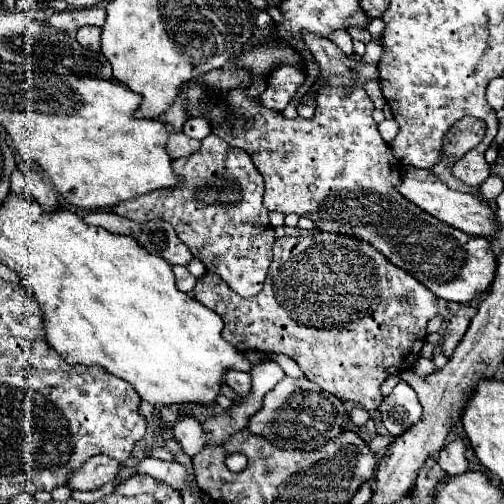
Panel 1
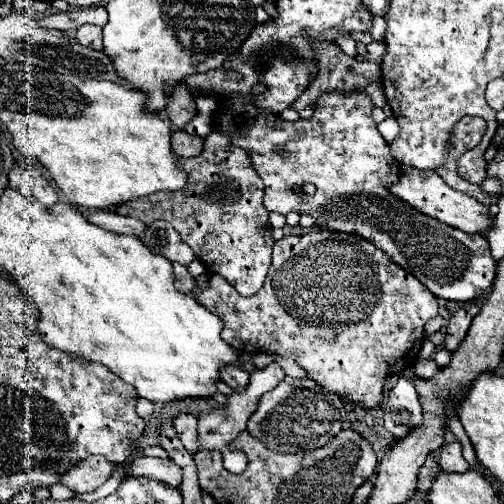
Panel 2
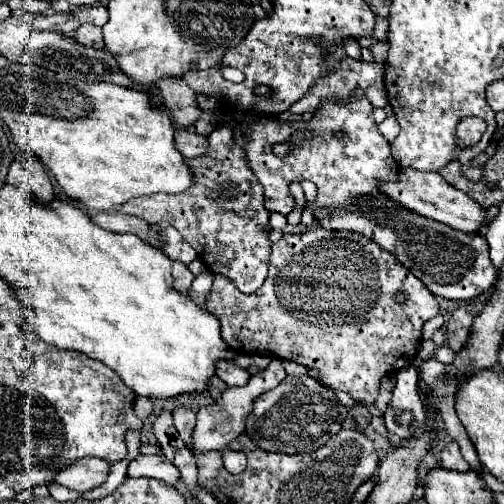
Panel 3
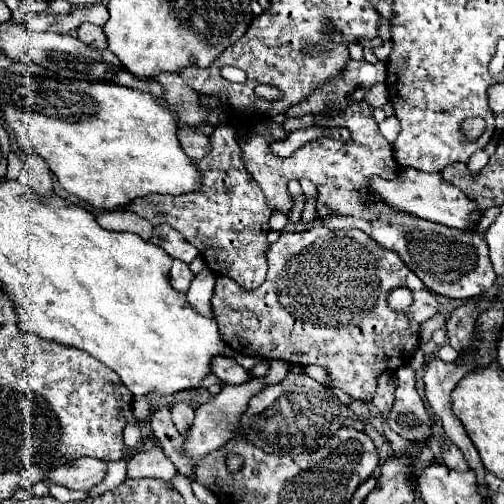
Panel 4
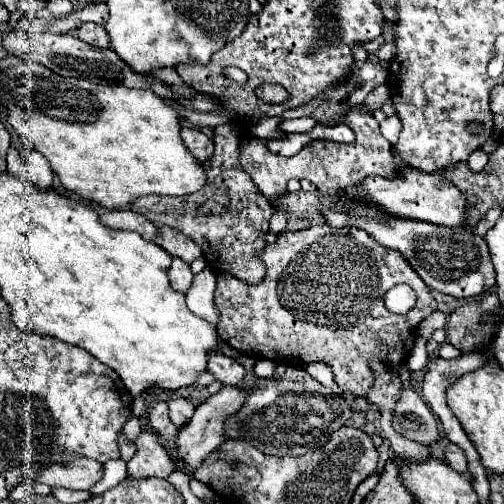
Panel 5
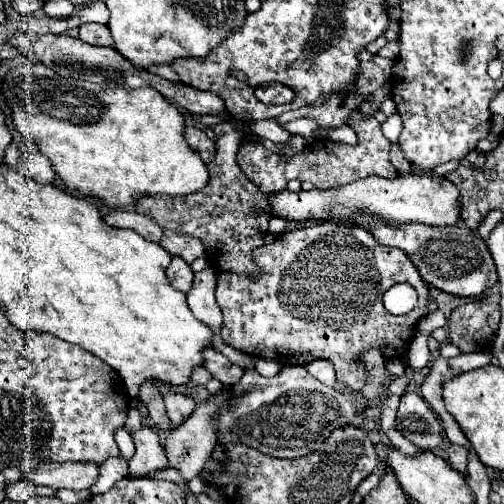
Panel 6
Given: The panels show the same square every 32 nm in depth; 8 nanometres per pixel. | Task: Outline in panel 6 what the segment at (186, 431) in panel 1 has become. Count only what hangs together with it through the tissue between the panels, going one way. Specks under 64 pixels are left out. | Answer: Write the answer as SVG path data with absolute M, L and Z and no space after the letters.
M166 390L164 394L164 402L166 402L166 412L168 418L172 420L172 424L182 424L192 412L194 412L194 400L190 396L184 394L176 394L174 390Z

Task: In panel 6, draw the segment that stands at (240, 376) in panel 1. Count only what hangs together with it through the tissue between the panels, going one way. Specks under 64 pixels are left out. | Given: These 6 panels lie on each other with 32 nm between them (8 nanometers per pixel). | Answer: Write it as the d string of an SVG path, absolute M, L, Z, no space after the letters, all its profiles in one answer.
M206 348L204 350L204 358L206 358L206 364L204 368L216 378L220 380L224 386L234 386L240 382L240 376L244 376L244 370L238 366L238 364L232 364L224 354L216 352L214 348Z

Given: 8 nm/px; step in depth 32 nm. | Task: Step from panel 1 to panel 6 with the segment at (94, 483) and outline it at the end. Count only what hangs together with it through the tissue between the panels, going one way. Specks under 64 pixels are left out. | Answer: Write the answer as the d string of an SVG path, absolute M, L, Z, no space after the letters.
M46 462L40 464L38 470L30 474L30 480L38 486L50 486L54 490L58 488L70 488L70 490L86 490L98 480L98 466L92 462Z

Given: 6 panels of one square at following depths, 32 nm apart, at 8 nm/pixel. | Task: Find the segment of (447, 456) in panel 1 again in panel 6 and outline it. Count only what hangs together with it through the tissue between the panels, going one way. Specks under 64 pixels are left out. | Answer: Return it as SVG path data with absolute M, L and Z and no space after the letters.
M450 444L448 450L446 450L446 454L448 454L448 462L450 462L450 466L452 466L454 470L466 472L466 460L468 460L466 448L456 446L456 444Z

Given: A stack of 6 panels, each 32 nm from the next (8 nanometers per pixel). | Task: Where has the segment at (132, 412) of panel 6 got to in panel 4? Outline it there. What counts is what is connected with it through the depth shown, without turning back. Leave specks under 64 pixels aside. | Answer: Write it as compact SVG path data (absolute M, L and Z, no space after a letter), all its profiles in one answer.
M138 424L126 425L123 432L125 445L129 448L131 457L137 454L137 448L140 446L141 430Z

